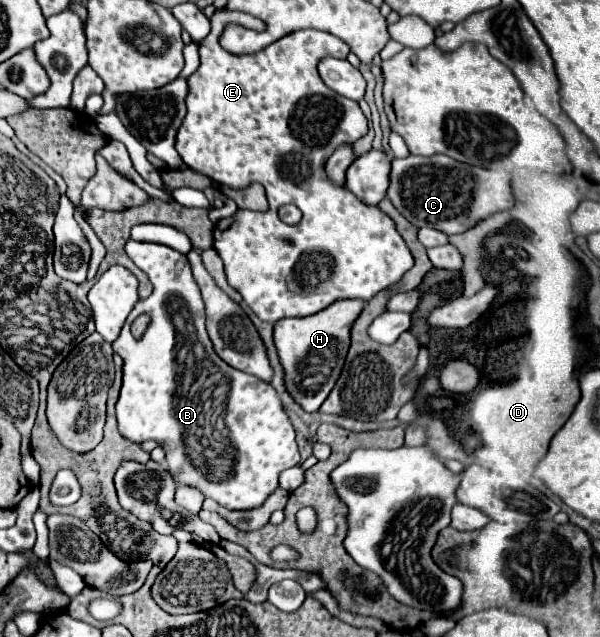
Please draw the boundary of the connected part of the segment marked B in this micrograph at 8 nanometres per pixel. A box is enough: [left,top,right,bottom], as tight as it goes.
[113,239,299,511]

